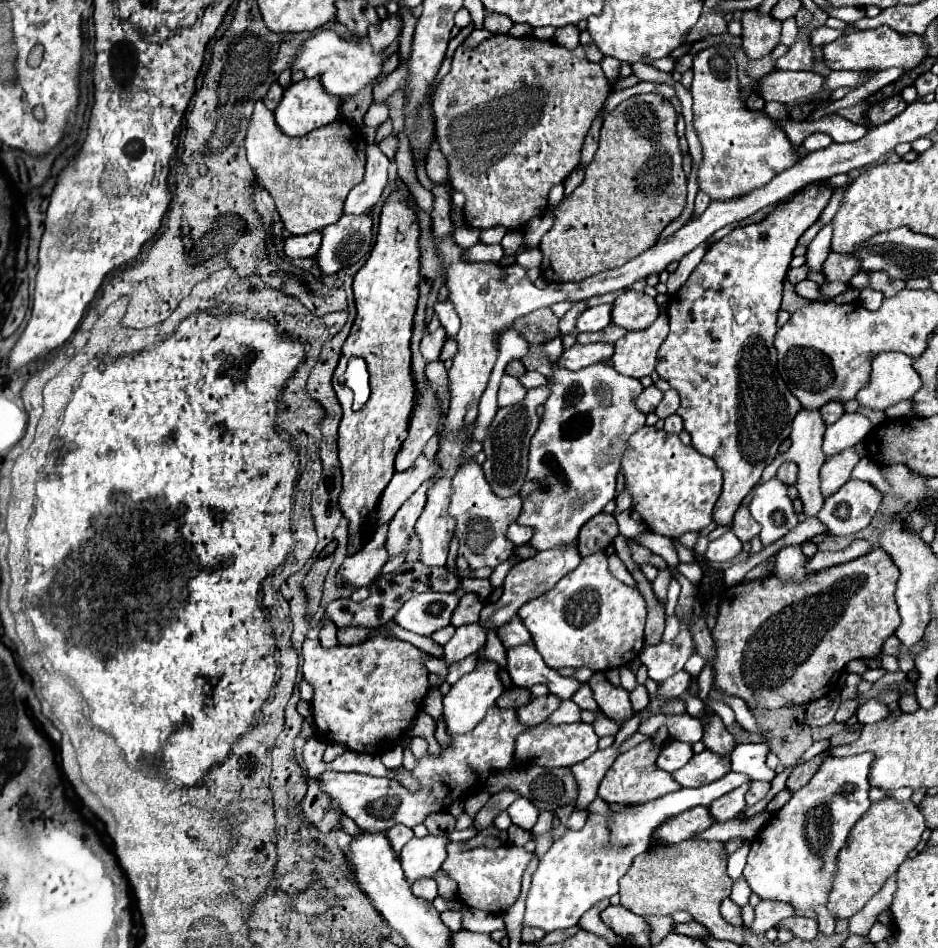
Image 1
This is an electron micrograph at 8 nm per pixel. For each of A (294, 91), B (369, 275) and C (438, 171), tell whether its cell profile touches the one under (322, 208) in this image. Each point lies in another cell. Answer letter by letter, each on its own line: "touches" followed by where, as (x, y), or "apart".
A: touches (299, 135)
B: apart
C: apart

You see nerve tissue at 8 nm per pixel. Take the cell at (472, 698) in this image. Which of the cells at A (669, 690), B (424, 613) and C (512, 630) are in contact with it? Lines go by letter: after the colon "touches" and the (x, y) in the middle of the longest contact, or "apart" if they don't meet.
A: apart
B: apart
C: apart

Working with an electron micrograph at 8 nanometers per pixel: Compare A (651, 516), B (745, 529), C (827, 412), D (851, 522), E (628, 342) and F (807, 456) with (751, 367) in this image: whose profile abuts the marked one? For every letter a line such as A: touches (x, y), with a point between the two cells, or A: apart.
A: touches (719, 468)
B: touches (734, 514)
C: apart
D: apart
E: touches (664, 340)
F: touches (766, 466)

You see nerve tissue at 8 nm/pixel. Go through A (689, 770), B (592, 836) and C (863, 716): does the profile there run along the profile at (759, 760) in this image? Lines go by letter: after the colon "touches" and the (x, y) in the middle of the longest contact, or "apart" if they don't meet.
A: touches (730, 761)
B: touches (741, 773)
C: apart

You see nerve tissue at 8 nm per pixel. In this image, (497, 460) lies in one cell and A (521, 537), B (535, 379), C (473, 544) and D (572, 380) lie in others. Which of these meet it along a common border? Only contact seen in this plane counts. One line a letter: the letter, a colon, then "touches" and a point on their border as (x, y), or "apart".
A: apart
B: touches (537, 386)
C: touches (492, 488)
D: touches (528, 454)

